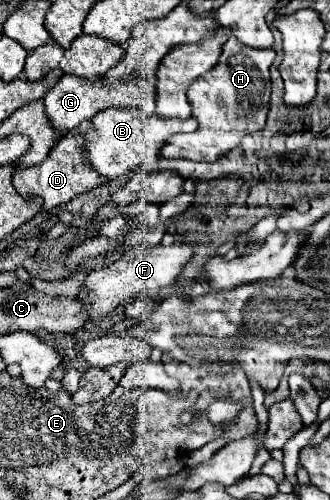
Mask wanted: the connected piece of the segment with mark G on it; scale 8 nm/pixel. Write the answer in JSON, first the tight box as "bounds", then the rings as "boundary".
{"bounds":[45,74,157,132],"boundary":[[[63,74],[59,82],[45,94],[45,110],[47,118],[59,132],[69,132],[77,128],[81,122],[91,120],[97,112],[113,106],[137,106],[145,112],[155,112],[157,88],[145,80],[145,76],[137,76],[137,80],[117,80],[117,84],[105,84],[105,76],[99,80],[87,80],[73,74]]]}

